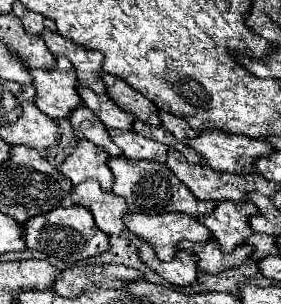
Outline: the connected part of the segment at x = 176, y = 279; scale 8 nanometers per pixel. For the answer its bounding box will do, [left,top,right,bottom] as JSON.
[138,242,196,286]

